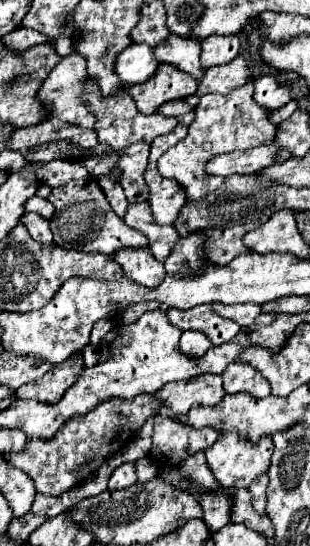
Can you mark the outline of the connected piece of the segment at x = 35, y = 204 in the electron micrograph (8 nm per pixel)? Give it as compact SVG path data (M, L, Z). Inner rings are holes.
M34 196L34 198L30 198L30 200L26 202L26 212L36 212L36 214L40 214L42 218L50 220L52 214L54 214L54 206L52 206L50 200L44 200L44 198Z

